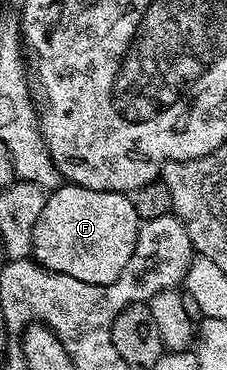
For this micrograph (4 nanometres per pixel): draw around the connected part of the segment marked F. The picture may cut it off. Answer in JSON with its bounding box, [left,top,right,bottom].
[32,185,140,283]

